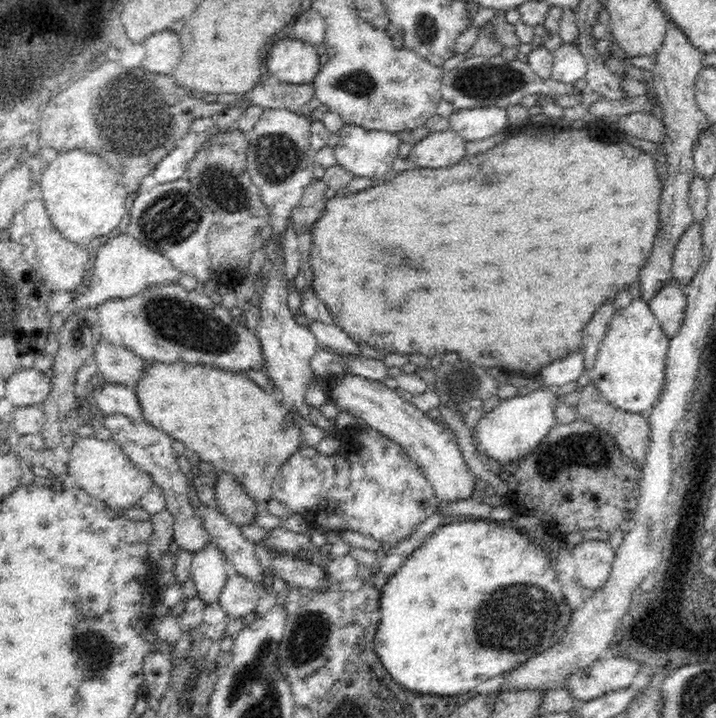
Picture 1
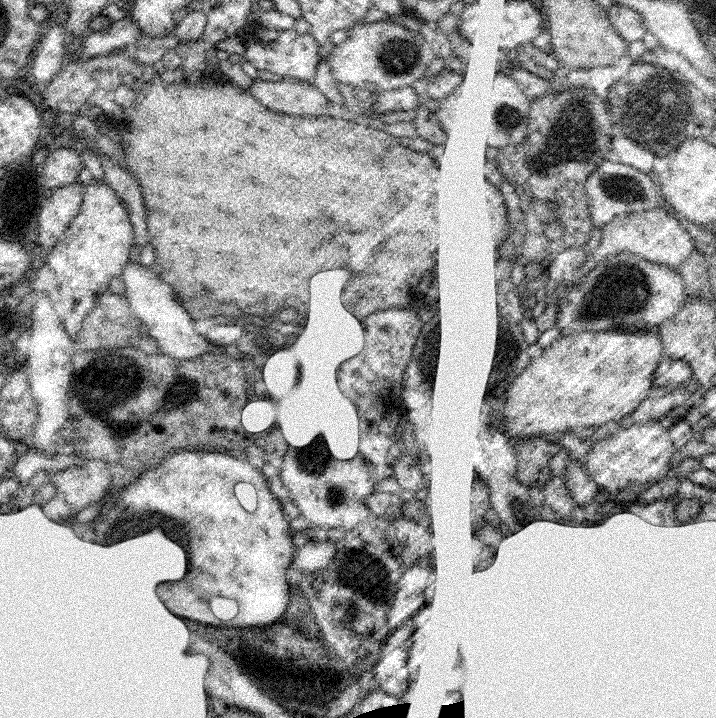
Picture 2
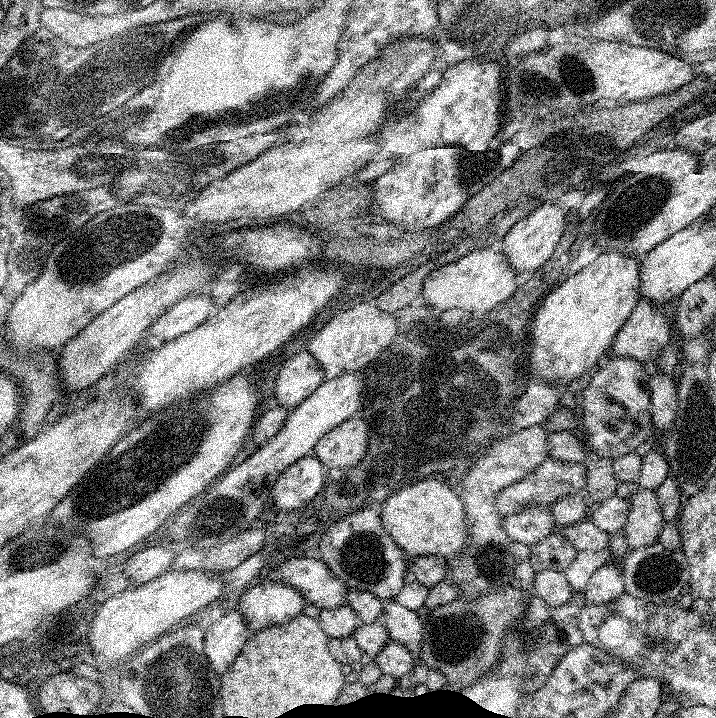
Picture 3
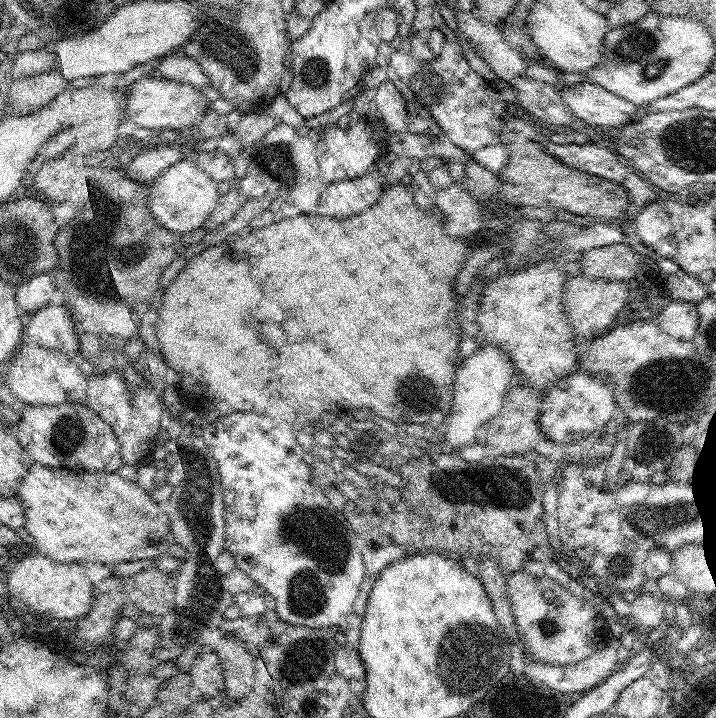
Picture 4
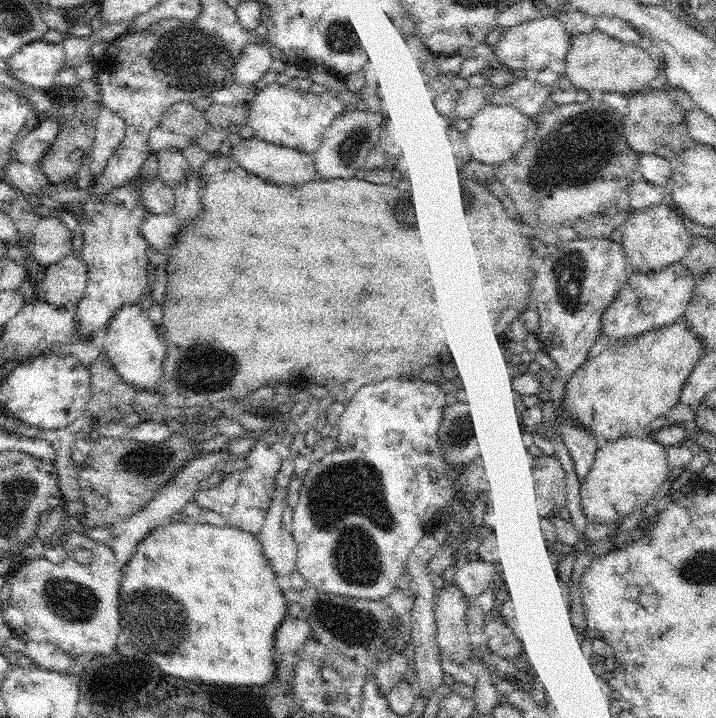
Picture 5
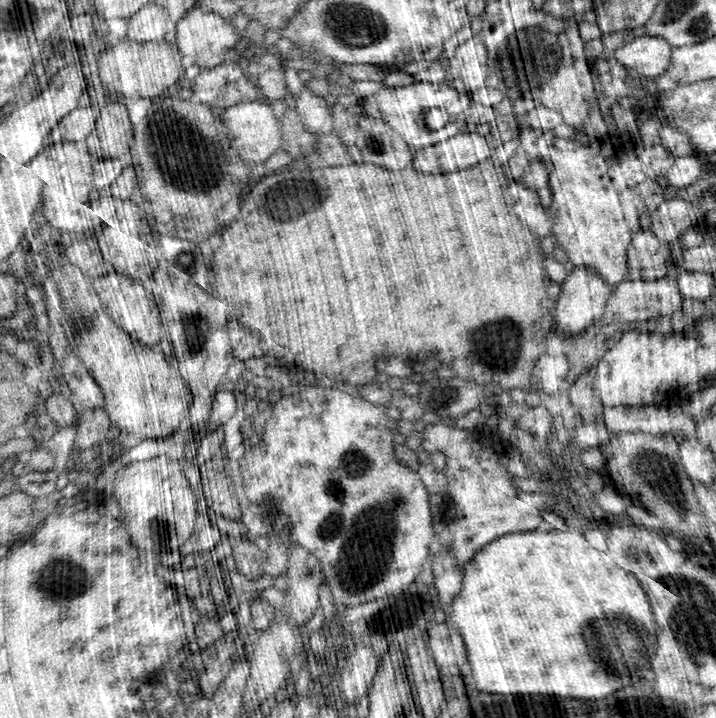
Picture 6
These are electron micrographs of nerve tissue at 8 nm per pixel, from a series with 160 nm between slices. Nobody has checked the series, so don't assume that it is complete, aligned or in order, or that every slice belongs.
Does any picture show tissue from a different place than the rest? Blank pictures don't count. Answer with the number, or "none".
3

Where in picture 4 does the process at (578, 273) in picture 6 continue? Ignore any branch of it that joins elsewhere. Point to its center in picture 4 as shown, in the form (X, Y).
(482, 381)

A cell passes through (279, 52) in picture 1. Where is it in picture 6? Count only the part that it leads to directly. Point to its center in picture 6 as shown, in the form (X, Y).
(208, 39)

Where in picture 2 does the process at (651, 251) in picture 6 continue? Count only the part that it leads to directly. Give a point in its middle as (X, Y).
(60, 205)

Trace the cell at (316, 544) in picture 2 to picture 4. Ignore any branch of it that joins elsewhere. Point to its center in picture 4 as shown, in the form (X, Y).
(348, 664)

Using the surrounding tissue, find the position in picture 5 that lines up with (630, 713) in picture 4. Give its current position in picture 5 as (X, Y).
(9, 686)

